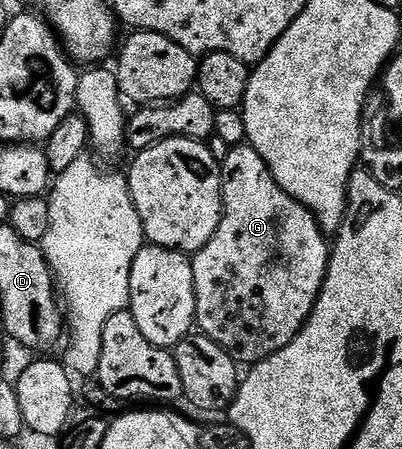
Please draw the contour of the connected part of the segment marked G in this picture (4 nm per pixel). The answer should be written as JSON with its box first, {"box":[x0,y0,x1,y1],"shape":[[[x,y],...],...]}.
{"box":[191,146,330,366],"shape":[[[251,146],[229,147],[226,153],[228,153],[228,157],[223,157],[220,170],[224,213],[218,222],[218,230],[214,230],[214,238],[210,238],[210,242],[206,242],[206,246],[202,246],[202,250],[198,250],[191,257],[194,270],[194,294],[196,295],[195,327],[205,336],[213,339],[222,350],[228,351],[235,361],[244,366],[251,366],[264,360],[270,354],[282,350],[282,346],[289,344],[310,318],[326,278],[330,244],[329,241],[324,241],[327,240],[326,234],[320,229],[320,223],[316,221],[314,214],[310,214],[310,210],[306,210],[306,206],[302,206],[294,198],[290,198],[290,194],[286,194],[286,190],[282,190],[282,186],[278,186],[278,182],[274,182],[274,174],[270,174],[266,162],[262,162],[262,158]]]}

